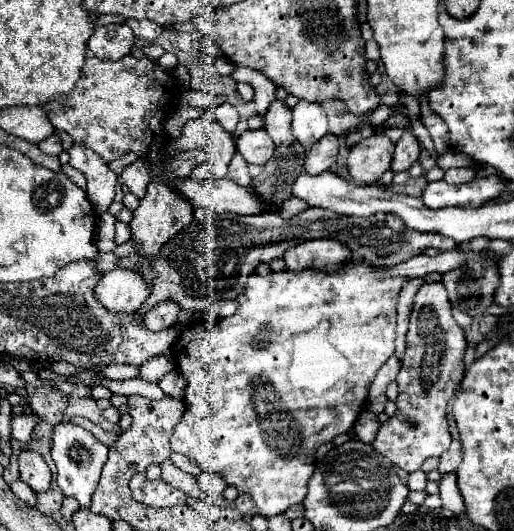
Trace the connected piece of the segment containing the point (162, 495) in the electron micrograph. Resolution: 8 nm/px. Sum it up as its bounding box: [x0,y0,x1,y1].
[130,474,186,506]

